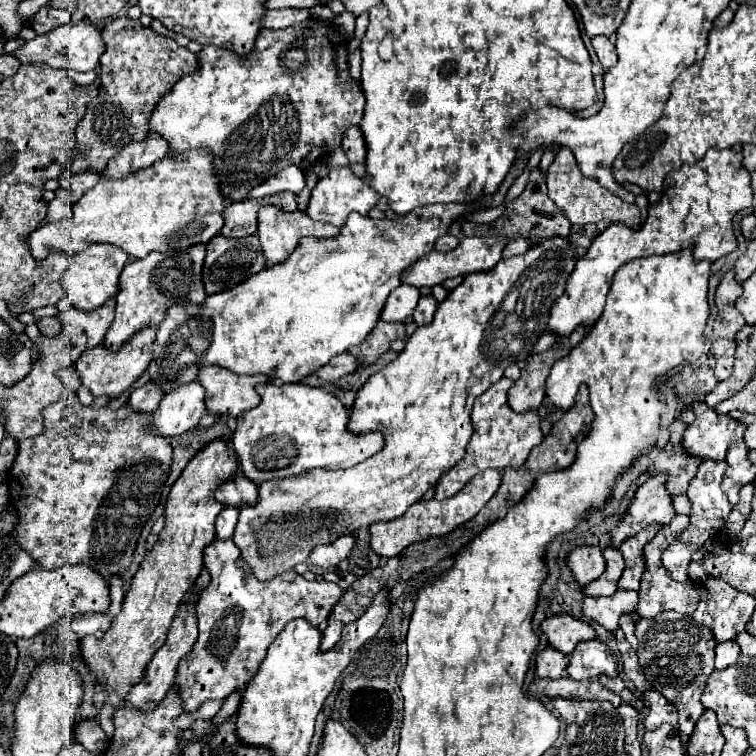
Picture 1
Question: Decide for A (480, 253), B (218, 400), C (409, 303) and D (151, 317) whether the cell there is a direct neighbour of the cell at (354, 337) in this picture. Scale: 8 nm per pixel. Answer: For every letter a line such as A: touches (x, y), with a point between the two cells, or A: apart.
A: touches (413, 264)
B: touches (232, 370)
C: touches (386, 299)
D: touches (181, 302)

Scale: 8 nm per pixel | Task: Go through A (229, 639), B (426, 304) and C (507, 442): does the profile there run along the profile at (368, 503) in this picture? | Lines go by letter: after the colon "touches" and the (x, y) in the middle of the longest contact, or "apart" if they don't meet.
A: touches (248, 566)
B: touches (432, 317)
C: touches (472, 430)

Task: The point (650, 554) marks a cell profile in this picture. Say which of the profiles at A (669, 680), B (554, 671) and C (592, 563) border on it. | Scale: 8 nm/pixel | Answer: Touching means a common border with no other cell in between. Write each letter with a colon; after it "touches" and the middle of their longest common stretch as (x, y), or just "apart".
A: touches (664, 611)
B: apart
C: apart

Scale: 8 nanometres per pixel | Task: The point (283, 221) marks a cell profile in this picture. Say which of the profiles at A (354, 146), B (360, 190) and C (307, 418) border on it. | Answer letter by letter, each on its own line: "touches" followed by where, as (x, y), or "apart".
A: apart
B: touches (321, 220)
C: apart

